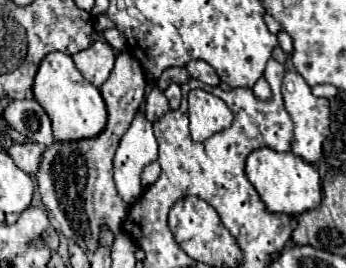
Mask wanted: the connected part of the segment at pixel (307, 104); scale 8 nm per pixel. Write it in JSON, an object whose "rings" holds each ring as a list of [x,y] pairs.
{"rings":[[[286,71],[284,83],[282,83],[282,95],[284,95],[284,105],[294,121],[294,141],[292,141],[292,151],[300,153],[304,161],[316,163],[322,153],[322,143],[324,137],[328,137],[328,121],[330,121],[330,105],[328,99],[314,97],[310,91],[310,85],[302,79],[298,71]]]}

